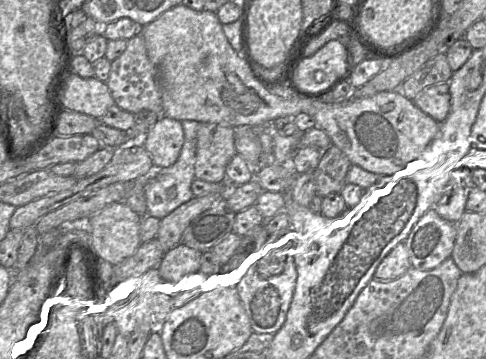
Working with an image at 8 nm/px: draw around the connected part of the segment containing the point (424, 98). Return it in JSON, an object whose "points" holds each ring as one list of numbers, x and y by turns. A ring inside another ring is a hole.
{"points":[[448,84,428,87,412,101,418,109,440,125,446,120,450,111]]}

